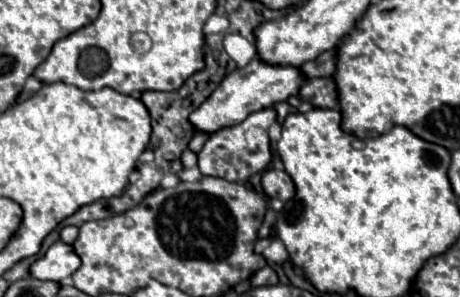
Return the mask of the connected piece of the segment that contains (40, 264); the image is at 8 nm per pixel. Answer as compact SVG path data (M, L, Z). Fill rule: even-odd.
M56 241L44 257L36 259L30 267L30 277L40 281L64 281L80 267L80 259L74 253L72 245Z

